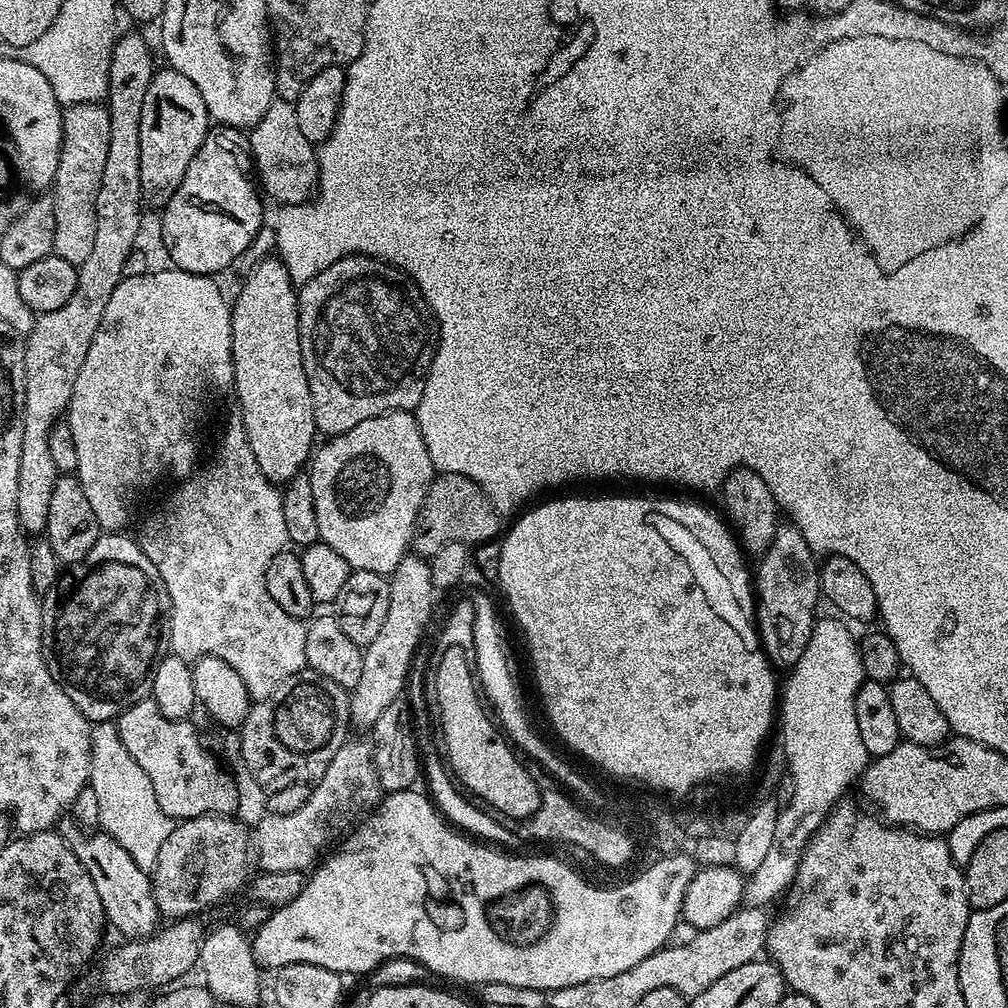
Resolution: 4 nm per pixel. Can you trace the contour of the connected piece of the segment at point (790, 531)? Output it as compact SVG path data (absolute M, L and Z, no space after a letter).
M784 522L779 525L774 534L774 542L769 548L764 551L764 555L759 557L757 568L754 568L754 596L758 601L756 605L756 626L760 634L760 645L764 647L764 652L768 656L768 663L775 666L777 669L790 670L798 662L798 658L802 658L802 654L806 654L806 642L810 642L810 634L814 630L818 619L816 613L816 603L821 603L822 593L820 590L820 574L818 571L818 556L813 552L812 547L806 542L806 538L802 538L800 529L791 522Z

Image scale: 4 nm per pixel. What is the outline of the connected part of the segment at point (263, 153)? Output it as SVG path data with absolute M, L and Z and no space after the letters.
M279 98L273 100L271 106L267 108L266 114L263 115L263 118L251 129L249 136L250 148L258 170L256 176L259 187L265 193L268 191L277 200L277 205L303 204L305 200L309 199L315 193L316 182L319 176L317 170L318 152L315 145L312 145L309 139L306 138L306 134L303 134L302 130L299 129L298 114L293 101L281 100Z

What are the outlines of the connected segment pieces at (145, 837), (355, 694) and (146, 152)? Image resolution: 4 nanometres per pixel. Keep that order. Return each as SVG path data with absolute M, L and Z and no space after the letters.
M100 722L92 730L92 774L90 786L98 797L100 819L99 827L138 866L145 870L156 867L160 851L164 849L166 838L170 838L174 822L158 806L158 798L154 796L154 786L150 786L150 778L146 778L146 770L130 758L130 750L122 746L122 738L118 734L115 723Z
M406 554L402 562L390 573L390 610L382 621L382 630L364 648L362 658L362 679L358 686L350 689L351 723L364 730L378 722L378 714L390 706L390 702L401 699L408 683L408 673L412 668L412 659L416 648L425 639L428 619L432 616L432 595L434 589L430 578L430 566L423 556Z
M167 66L153 71L150 87L146 89L146 102L142 102L142 126L140 127L140 145L142 146L142 190L141 201L156 210L163 209L165 204L174 198L174 190L182 186L182 178L186 178L186 166L198 154L202 142L210 134L210 117L206 110L206 102L202 102L202 94L198 94L198 86L186 78L178 70Z

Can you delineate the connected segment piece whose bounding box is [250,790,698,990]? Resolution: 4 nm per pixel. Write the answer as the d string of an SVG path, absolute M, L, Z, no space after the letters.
M420 790L387 793L380 803L339 841L338 847L332 850L337 852L329 851L315 865L314 871L304 881L302 892L290 903L277 907L261 923L265 924L257 930L256 937L253 935L250 940L253 956L261 969L279 970L294 963L308 963L325 967L326 970L339 974L372 972L383 960L388 960L391 956L409 956L410 959L425 964L430 971L437 972L448 980L461 980L464 984L479 986L506 982L510 986L530 986L551 990L562 986L578 986L578 982L590 982L590 978L610 978L614 974L622 974L622 970L630 970L630 966L638 966L642 958L654 954L659 948L668 944L670 930L674 930L674 926L682 918L680 911L686 888L690 886L694 874L698 871L698 865L691 855L674 855L657 859L641 876L636 876L625 884L617 883L611 891L595 892L595 890L589 890L588 884L580 884L580 878L566 874L565 868L554 866L550 854L516 856L520 854L509 854L495 847L485 846L453 830L433 801L424 792L423 794Z

